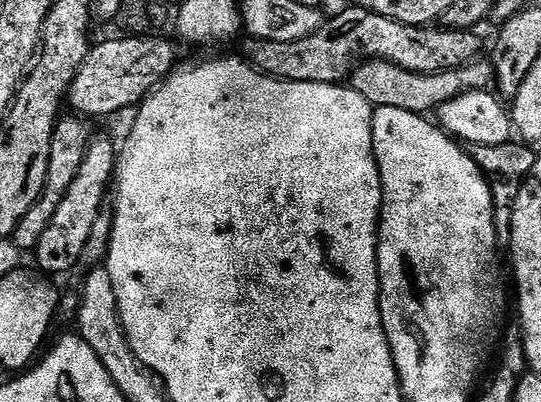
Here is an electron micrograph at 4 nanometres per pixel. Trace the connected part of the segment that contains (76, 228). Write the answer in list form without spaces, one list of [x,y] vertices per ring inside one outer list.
[[[92,136],[87,143],[87,154],[81,159],[81,167],[69,183],[67,194],[61,199],[57,211],[53,211],[53,219],[41,231],[41,239],[33,250],[35,261],[47,273],[67,273],[78,261],[81,261],[85,247],[91,238],[93,227],[101,215],[99,209],[103,205],[103,192],[108,192],[109,182],[115,173],[117,145],[107,137]]]

